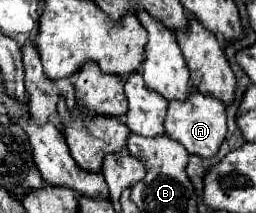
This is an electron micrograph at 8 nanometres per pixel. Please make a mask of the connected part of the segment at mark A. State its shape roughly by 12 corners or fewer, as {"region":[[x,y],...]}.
{"region":[[198,91],[168,105],[166,135],[190,155],[214,157],[226,107]]}

